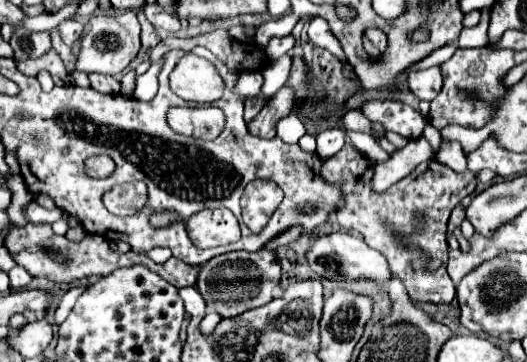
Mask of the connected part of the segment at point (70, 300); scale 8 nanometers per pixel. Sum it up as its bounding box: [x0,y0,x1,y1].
[54,286,85,325]

